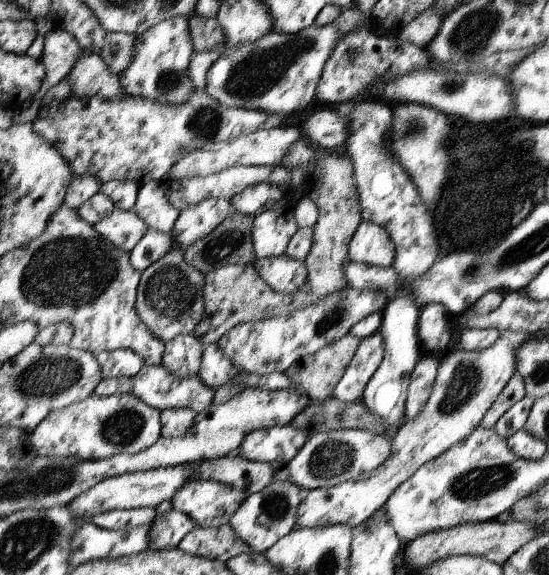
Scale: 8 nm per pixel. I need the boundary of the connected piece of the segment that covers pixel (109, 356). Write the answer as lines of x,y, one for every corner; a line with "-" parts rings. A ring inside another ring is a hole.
123,348
100,353
98,361
102,365
103,379
116,377
133,378
144,366
141,357
132,349

